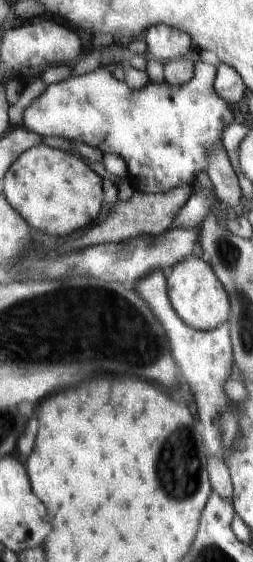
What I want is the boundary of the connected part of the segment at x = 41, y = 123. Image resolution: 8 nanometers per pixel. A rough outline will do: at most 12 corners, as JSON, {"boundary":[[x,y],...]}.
{"boundary":[[199,60],[130,90],[102,66],[21,126],[122,157],[134,190],[194,182],[234,117]]}

